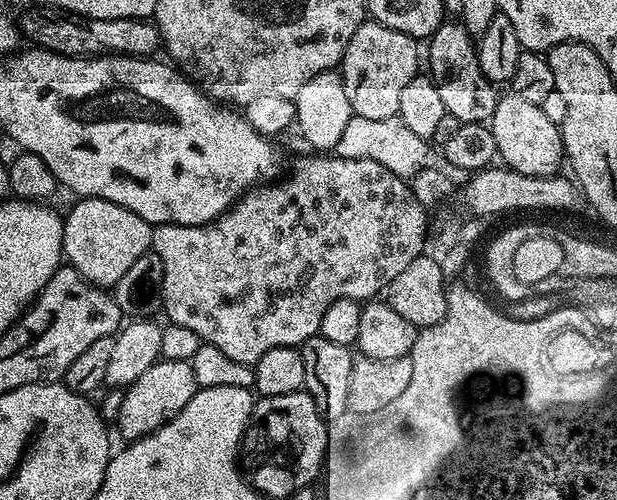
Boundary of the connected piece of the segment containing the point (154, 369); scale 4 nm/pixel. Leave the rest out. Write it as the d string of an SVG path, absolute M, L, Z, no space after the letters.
M159 359L123 392L117 425L119 424L119 432L124 436L124 441L139 440L150 432L156 432L162 424L168 424L177 413L185 410L185 406L199 389L199 383L193 378L190 360Z

